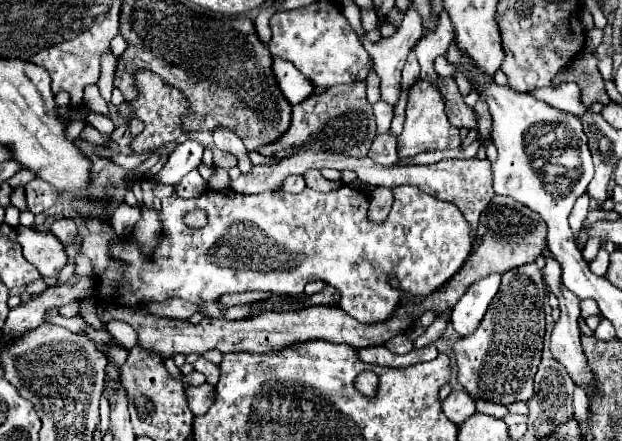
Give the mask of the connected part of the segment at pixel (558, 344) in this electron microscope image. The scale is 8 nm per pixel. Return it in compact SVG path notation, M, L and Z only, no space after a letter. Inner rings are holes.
M546 250L546 268L544 268L544 280L546 280L546 286L556 294L556 298L560 300L560 320L556 322L551 336L550 336L550 350L552 356L566 368L566 372L570 374L570 378L574 380L574 384L578 384L590 398L600 398L600 388L598 388L598 376L596 372L590 368L588 360L586 360L586 354L580 346L580 330L578 330L578 316L580 316L580 300L578 296L570 294L562 282L560 282L560 276L562 276L562 270L556 260L550 258L550 252Z

